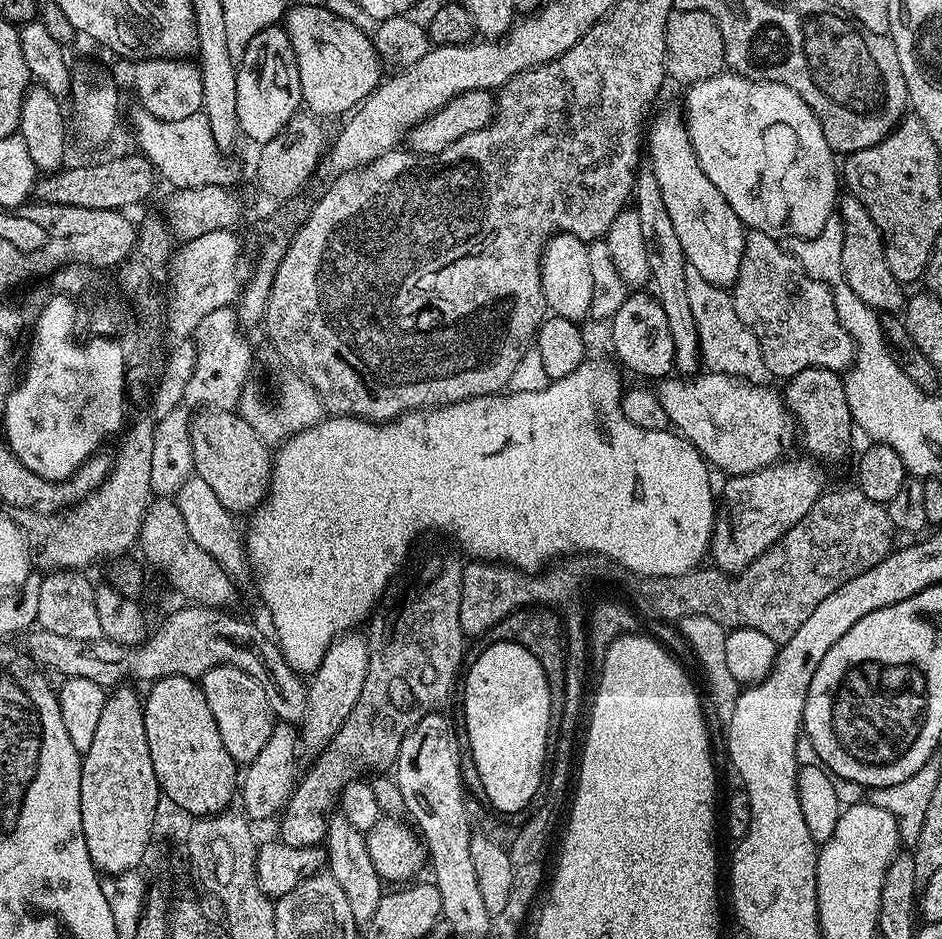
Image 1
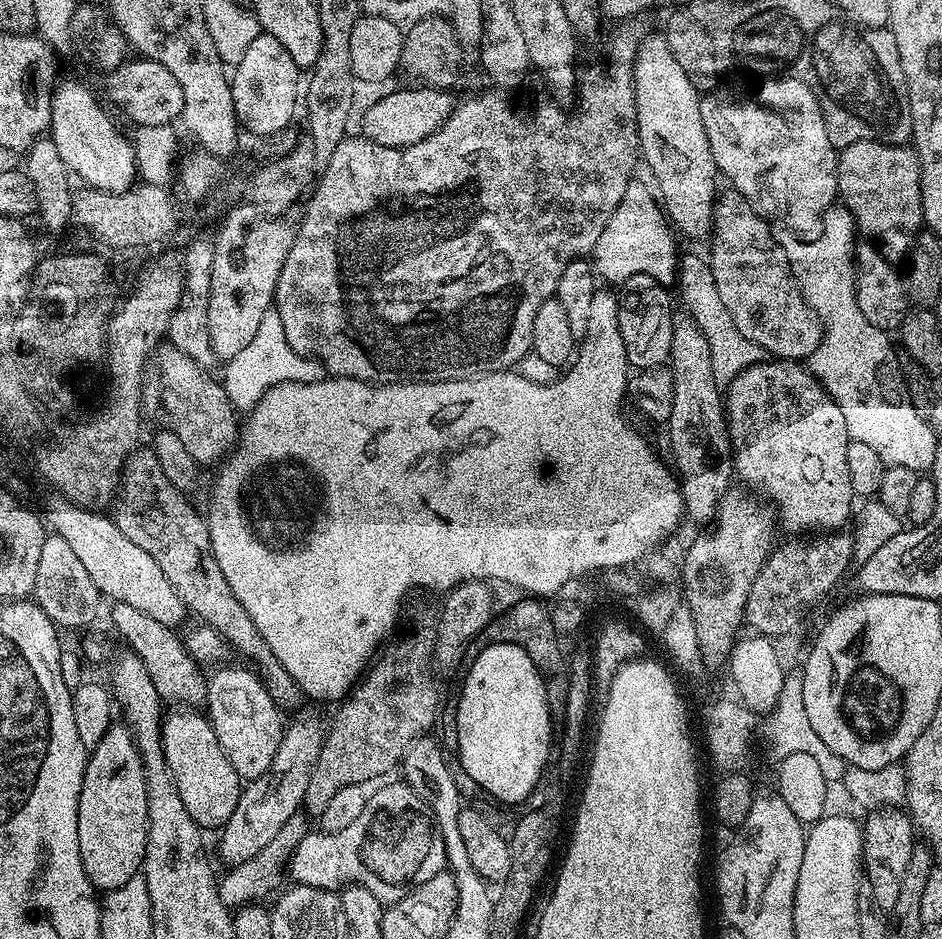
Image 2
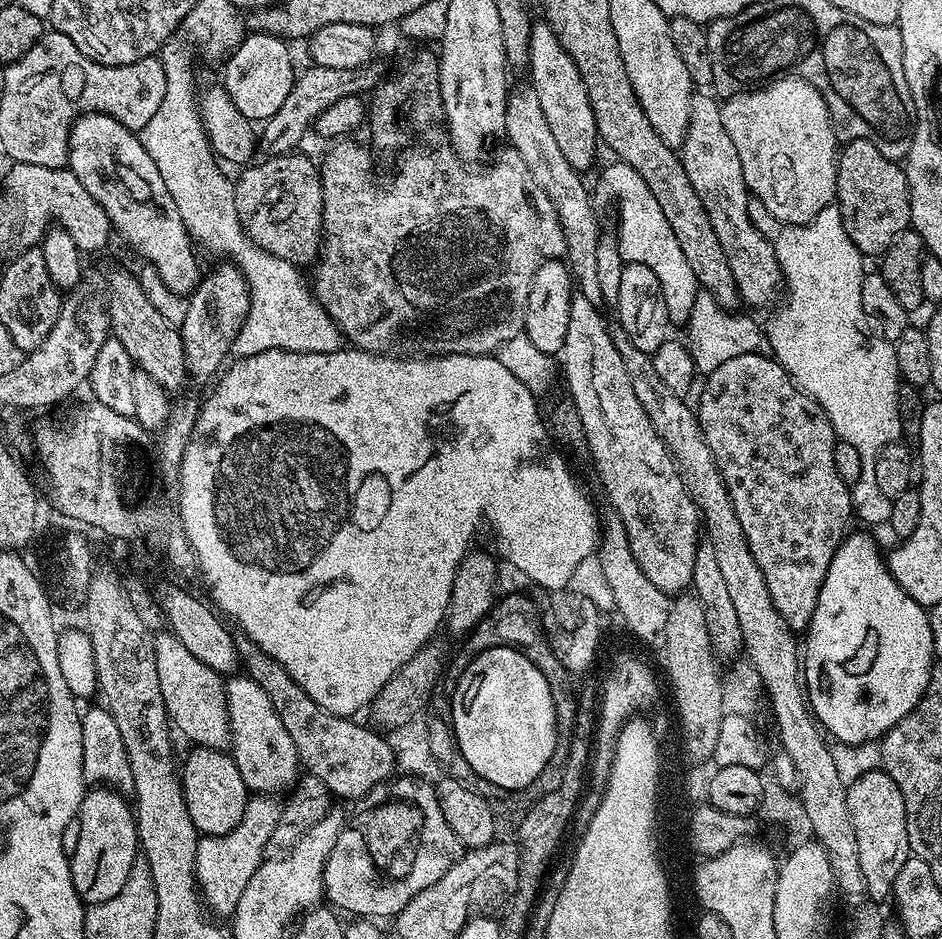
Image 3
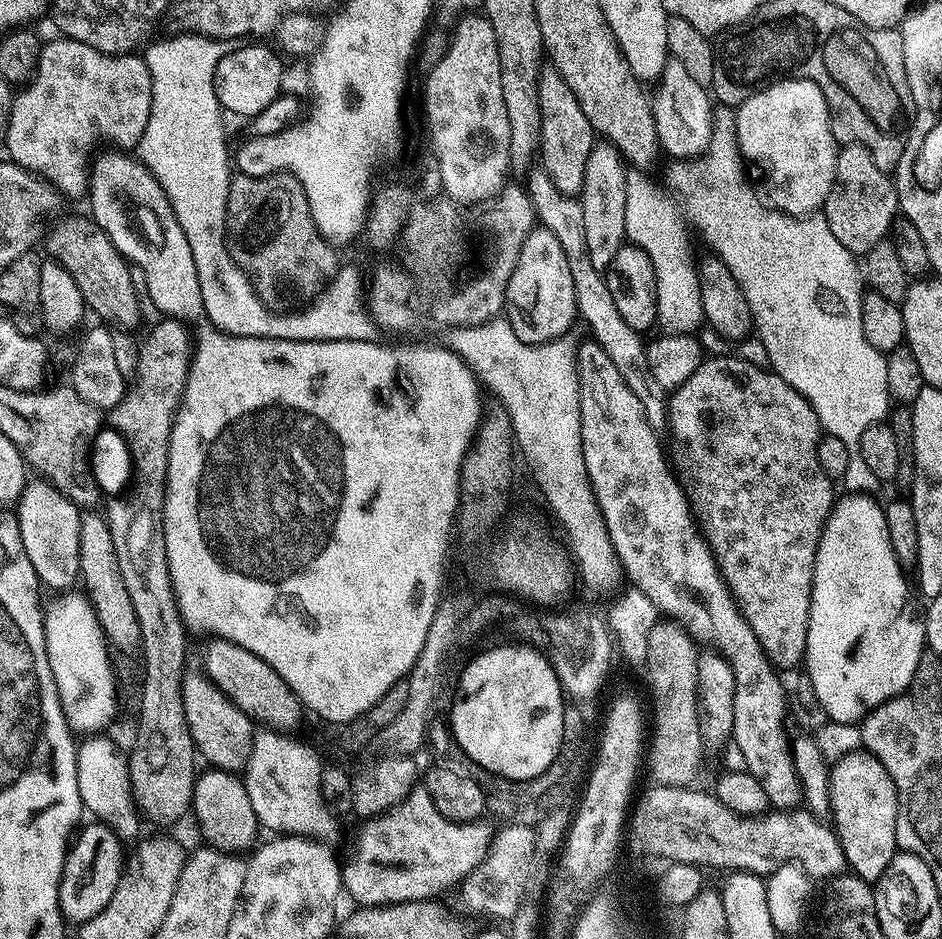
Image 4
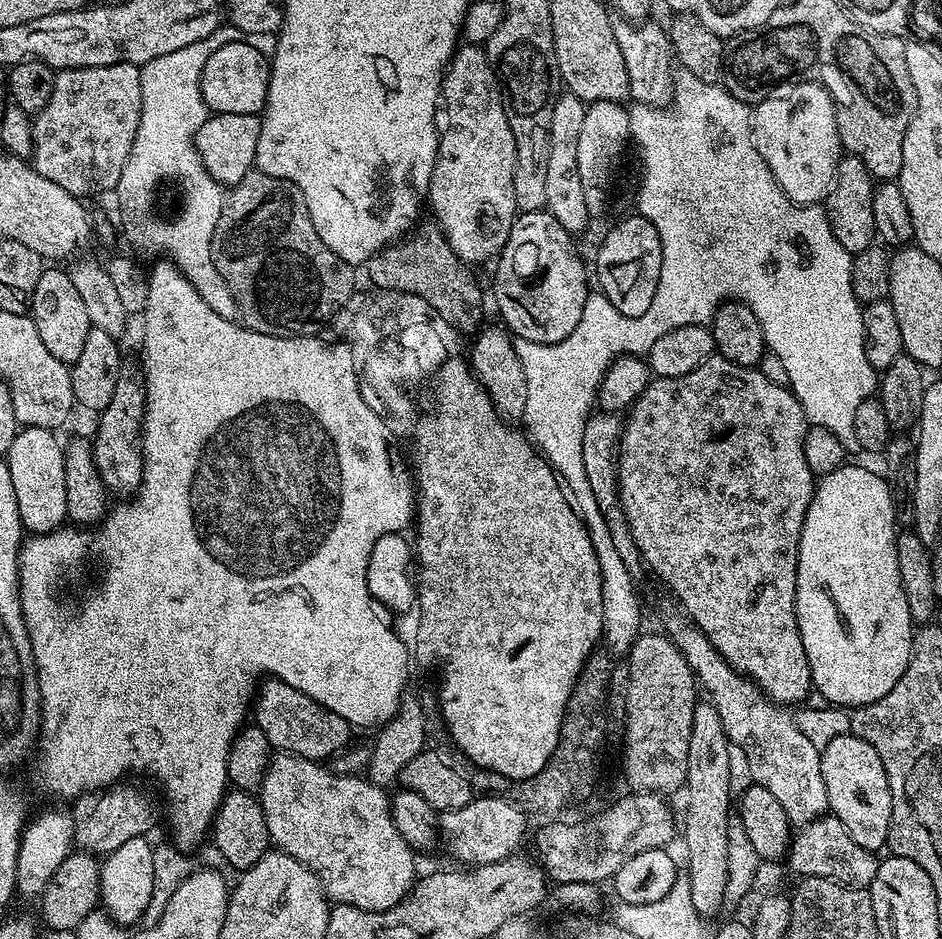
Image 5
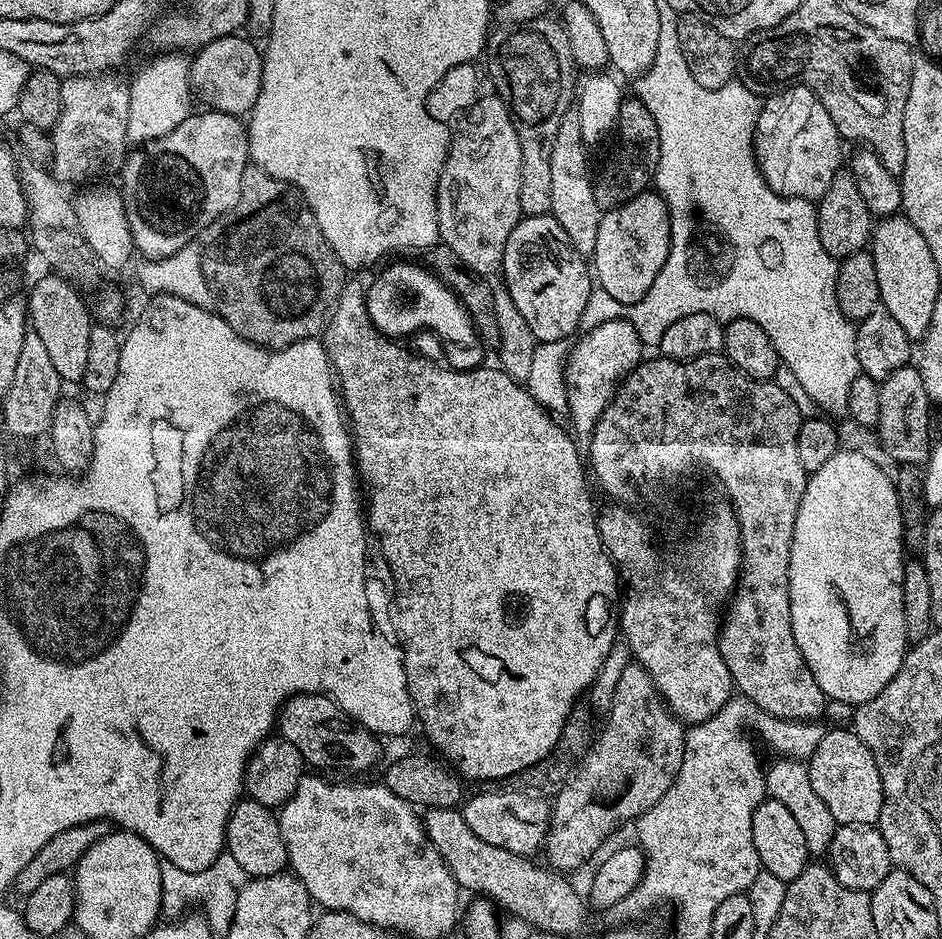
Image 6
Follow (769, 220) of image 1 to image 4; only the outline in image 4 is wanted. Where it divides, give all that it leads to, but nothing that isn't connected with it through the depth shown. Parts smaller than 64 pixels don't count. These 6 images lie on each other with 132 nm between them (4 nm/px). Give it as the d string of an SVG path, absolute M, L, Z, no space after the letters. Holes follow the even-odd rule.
M780 78L775 82L769 83L767 86L761 87L759 92L753 94L750 98L746 98L741 102L734 112L736 118L736 141L740 147L740 155L745 161L760 164L762 171L768 175L768 196L766 192L766 200L771 207L784 212L787 216L811 216L819 213L823 209L826 198L830 194L830 190L836 181L836 154L838 145L834 134L832 133L832 118L828 110L828 103L822 94L822 90L814 82L809 80L801 80L799 78Z

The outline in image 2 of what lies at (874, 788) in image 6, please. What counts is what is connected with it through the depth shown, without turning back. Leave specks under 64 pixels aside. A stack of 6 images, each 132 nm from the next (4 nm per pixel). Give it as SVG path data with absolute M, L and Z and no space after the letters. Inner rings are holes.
M880 806L869 812L872 813L869 814L868 821L865 819L862 824L864 830L862 868L866 873L866 882L870 886L872 901L881 913L890 914L894 910L894 902L898 902L902 878L906 874L906 866L910 863L914 825L907 811L896 806Z

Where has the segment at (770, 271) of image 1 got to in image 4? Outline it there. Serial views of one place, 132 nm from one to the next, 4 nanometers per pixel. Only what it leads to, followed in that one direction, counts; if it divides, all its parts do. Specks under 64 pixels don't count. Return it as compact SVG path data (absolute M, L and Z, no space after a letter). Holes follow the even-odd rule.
M669 59L658 73L656 96L651 97L654 126L660 139L660 147L672 156L696 158L707 149L712 137L713 105L704 104L710 100L705 85L694 82L683 68L682 62Z

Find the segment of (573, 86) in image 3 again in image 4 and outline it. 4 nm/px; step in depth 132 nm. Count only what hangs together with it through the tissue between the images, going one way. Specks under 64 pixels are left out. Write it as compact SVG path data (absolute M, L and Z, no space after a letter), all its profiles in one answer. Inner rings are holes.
M545 66L540 70L538 106L542 110L539 154L542 170L548 175L550 182L554 182L558 190L562 190L562 194L573 198L579 197L586 174L586 158L590 156L594 143L594 133L586 114L582 114L582 106L578 106L578 98L574 98L574 90L566 86L564 79L551 66Z

